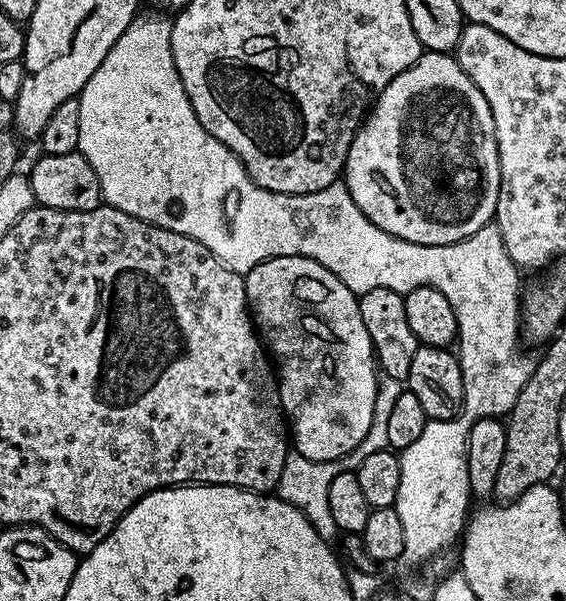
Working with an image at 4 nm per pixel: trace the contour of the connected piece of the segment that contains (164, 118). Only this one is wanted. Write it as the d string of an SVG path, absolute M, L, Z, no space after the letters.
M157 16L161 18L141 17L134 17L132 24L123 32L123 36L119 36L119 40L115 40L115 44L107 52L103 64L99 64L99 68L95 68L91 80L87 80L87 84L81 89L79 95L79 144L77 150L89 161L91 168L95 168L95 176L99 176L99 188L101 189L104 205L114 206L139 220L199 240L199 244L207 247L220 262L227 264L227 268L239 272L242 276L248 274L251 268L255 268L261 262L279 256L300 254L302 258L313 258L319 264L323 264L349 291L358 296L371 292L371 288L391 288L395 292L407 295L420 286L430 286L439 292L443 292L443 296L447 296L447 301L451 303L451 308L455 308L455 320L457 321L455 353L459 360L459 368L463 372L463 404L461 410L452 422L429 420L423 428L423 432L420 433L419 440L412 441L411 446L400 451L399 454L401 471L399 472L399 496L395 509L399 512L399 520L403 523L403 552L400 561L402 563L406 562L409 566L417 566L420 562L422 564L428 563L442 552L448 551L445 549L452 544L453 540L455 542L462 535L467 515L470 513L469 498L471 499L471 491L469 477L467 476L467 460L469 459L469 433L471 428L480 418L508 415L509 409L515 404L515 400L519 400L519 392L523 392L523 384L527 384L535 365L532 357L530 359L517 358L517 330L519 334L521 320L519 307L523 297L523 285L521 286L520 278L522 275L519 273L519 267L511 260L511 256L507 256L507 248L503 244L503 236L499 232L499 228L495 224L490 224L479 228L479 232L475 232L470 238L464 238L446 246L420 246L419 244L405 242L401 238L393 238L375 224L371 224L371 220L367 220L367 216L363 216L359 204L355 204L355 200L351 200L351 192L345 187L344 181L332 182L327 188L323 188L314 194L276 194L267 189L266 186L255 184L249 179L249 173L245 171L243 164L235 156L235 152L231 152L231 148L227 148L227 144L215 140L215 136L211 136L211 132L207 132L207 128L203 128L203 124L199 124L199 116L195 116L195 108L191 108L191 100L187 96L187 92L183 88L183 80L179 80L179 72L175 68L175 60L171 52L172 21L165 16Z

